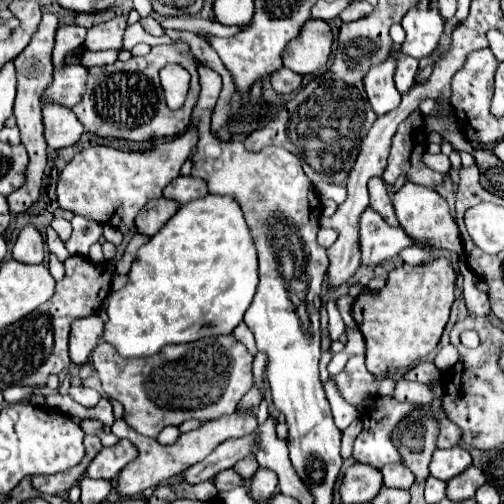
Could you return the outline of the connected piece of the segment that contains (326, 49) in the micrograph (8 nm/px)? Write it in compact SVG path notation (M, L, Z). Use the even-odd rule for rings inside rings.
M324 20L304 24L300 36L284 50L284 66L306 76L318 72L332 52L332 28Z

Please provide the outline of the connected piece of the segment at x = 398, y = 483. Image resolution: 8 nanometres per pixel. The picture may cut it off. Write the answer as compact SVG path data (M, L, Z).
M386 464L382 468L386 488L404 488L408 490L414 484L414 474L404 464Z

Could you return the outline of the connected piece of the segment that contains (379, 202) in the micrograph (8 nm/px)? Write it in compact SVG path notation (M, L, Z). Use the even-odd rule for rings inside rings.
M380 176L372 178L368 182L368 190L370 190L370 206L392 226L398 226L398 218L394 214L394 208L392 208L392 200L390 200L390 194L386 190L386 184Z

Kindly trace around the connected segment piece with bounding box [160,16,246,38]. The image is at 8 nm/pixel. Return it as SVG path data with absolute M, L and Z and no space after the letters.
M189 16L169 17L161 20L163 29L176 29L194 32L200 36L213 35L220 38L228 38L240 32L246 27L225 26L211 19L191 18Z

